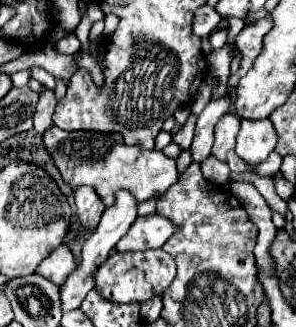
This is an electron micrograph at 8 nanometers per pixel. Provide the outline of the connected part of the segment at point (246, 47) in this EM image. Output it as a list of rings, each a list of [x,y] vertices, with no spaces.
[[[268,16],[264,20],[258,20],[258,22],[252,22],[248,24],[246,28],[242,28],[242,32],[236,36],[236,44],[238,44],[238,50],[242,52],[242,66],[235,74],[230,75],[228,79],[229,87],[236,87],[240,78],[248,72],[248,68],[252,66],[252,60],[256,60],[256,56],[260,54],[262,50],[262,38],[272,30],[274,26],[274,20]]]

